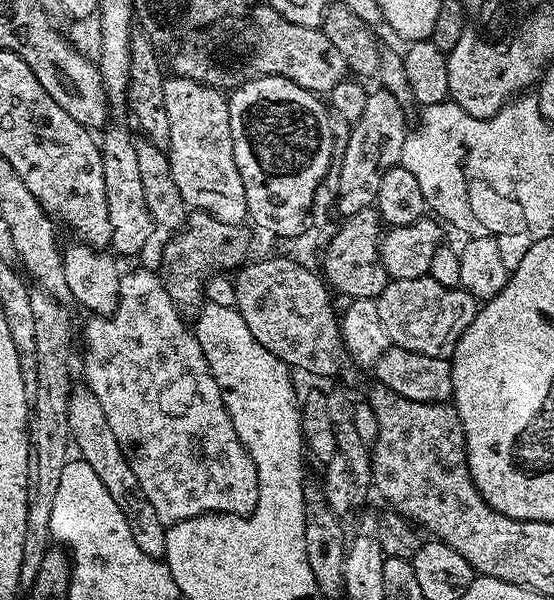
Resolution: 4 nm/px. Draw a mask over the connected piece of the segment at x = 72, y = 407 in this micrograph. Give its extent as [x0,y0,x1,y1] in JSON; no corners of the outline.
[68,382,166,559]

